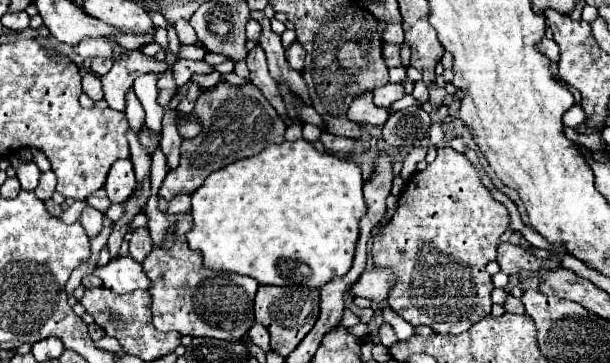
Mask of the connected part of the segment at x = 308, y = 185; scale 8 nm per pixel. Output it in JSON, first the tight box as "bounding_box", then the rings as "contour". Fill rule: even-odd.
{"bounding_box":[187,140,367,288],"contour":[[[295,140],[295,142],[283,142],[283,144],[269,144],[261,154],[237,160],[217,172],[213,172],[205,184],[191,194],[193,204],[191,204],[191,216],[193,216],[193,230],[187,234],[187,242],[191,250],[201,250],[205,266],[211,270],[225,270],[225,272],[237,272],[255,278],[259,284],[273,284],[273,286],[293,286],[301,284],[307,288],[321,288],[327,282],[331,282],[335,276],[345,276],[355,258],[355,248],[357,248],[357,238],[359,238],[359,220],[367,212],[367,204],[363,200],[363,178],[361,178],[361,168],[345,158],[337,158],[327,152],[317,152],[311,142],[307,140]]]}

